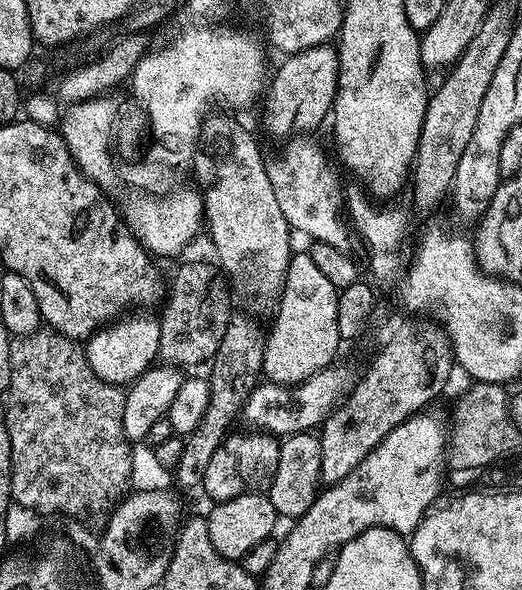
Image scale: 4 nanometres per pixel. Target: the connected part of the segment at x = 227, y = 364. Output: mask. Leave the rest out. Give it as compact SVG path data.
M233 318L228 324L222 345L216 351L216 358L211 360L212 375L207 376L210 385L210 405L206 405L206 417L202 417L200 427L184 439L182 457L174 469L176 483L184 491L203 488L206 477L206 465L210 457L219 449L226 438L228 425L244 408L244 402L258 385L258 376L264 366L264 344L262 331L248 319Z

